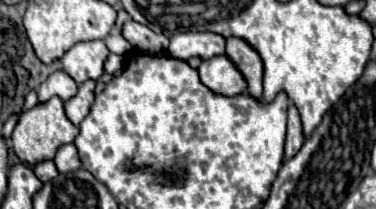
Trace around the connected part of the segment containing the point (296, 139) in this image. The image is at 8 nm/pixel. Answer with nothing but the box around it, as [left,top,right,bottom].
[285,105,305,161]

